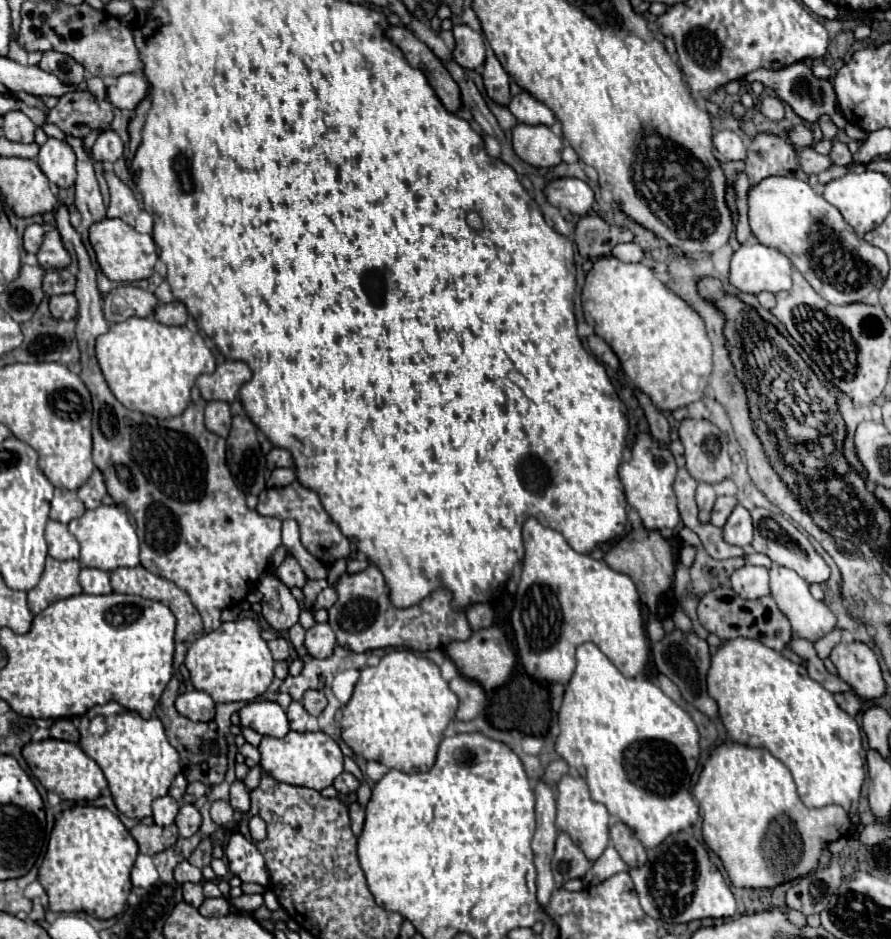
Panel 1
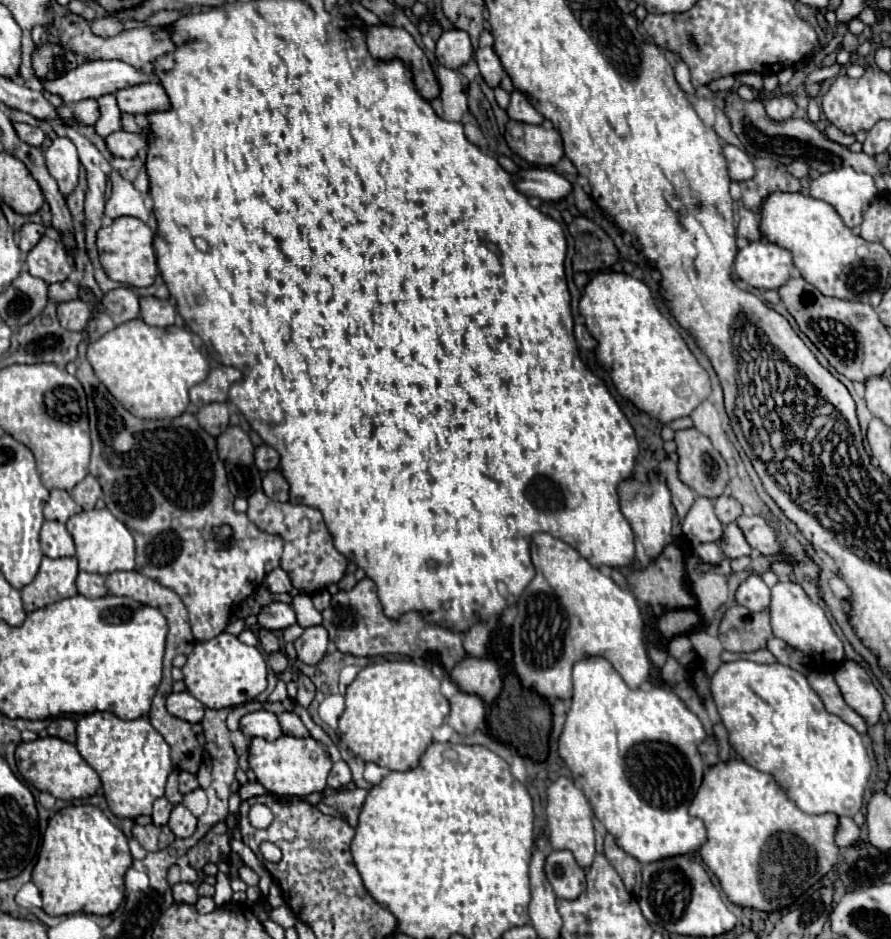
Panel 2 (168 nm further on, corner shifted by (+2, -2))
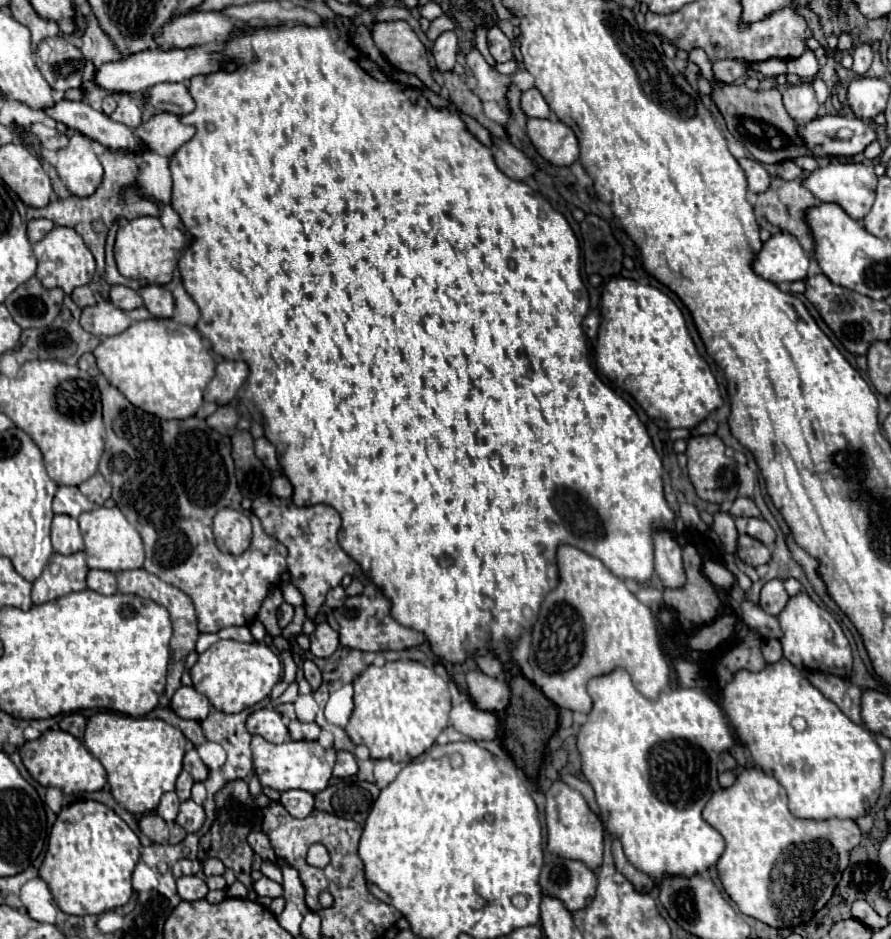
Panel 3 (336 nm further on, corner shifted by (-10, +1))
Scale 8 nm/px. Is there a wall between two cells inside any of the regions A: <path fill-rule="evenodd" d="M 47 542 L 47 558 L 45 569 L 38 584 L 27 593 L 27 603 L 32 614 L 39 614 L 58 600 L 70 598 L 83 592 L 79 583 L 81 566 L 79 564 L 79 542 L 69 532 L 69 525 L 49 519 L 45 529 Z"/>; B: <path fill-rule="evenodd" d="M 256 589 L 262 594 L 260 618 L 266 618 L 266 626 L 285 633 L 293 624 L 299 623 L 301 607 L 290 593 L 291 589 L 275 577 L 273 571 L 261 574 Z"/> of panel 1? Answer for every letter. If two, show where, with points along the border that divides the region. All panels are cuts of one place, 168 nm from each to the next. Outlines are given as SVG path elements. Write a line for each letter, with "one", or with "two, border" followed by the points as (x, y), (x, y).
A: two, border (47, 555), (49, 554), (55, 559), (60, 560), (78, 559)
B: one

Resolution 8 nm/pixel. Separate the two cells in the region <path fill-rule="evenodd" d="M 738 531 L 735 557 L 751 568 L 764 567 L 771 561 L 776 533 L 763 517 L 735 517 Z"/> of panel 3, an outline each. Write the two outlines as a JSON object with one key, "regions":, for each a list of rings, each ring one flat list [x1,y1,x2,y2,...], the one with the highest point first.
{"regions":[[[735,517,735,525,739,534,747,533,766,547,772,548,775,545,775,530,763,517]],[[747,533,738,534,735,557,740,563,756,569,760,568,759,565,764,567,771,561,771,552,771,547,766,547,755,537]]]}

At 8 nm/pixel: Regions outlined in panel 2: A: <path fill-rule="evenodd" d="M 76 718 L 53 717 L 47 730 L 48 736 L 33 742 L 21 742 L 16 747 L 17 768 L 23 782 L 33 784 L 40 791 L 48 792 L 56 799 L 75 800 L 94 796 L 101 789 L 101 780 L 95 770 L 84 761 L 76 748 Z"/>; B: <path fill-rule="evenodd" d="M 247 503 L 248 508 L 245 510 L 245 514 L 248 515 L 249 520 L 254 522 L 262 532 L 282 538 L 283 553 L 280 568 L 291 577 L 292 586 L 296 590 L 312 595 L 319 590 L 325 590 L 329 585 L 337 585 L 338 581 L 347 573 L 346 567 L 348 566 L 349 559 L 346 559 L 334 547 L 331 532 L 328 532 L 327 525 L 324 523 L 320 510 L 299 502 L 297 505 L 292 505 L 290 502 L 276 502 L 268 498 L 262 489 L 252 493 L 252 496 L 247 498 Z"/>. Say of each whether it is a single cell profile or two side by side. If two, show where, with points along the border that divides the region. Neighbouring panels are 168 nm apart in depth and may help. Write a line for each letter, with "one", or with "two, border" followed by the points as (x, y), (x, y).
A: two, border (48, 735), (60, 737), (74, 744)
B: one

